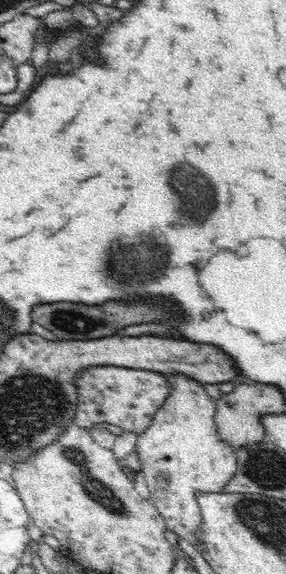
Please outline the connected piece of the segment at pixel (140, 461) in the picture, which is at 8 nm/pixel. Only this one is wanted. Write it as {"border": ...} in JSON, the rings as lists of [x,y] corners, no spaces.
{"border":[[[167,375],[169,394],[153,420],[140,432],[135,465],[146,481],[151,500],[167,528],[199,550],[202,521],[196,492],[222,493],[238,470],[237,448],[221,442],[213,426],[216,401],[186,375]]]}

